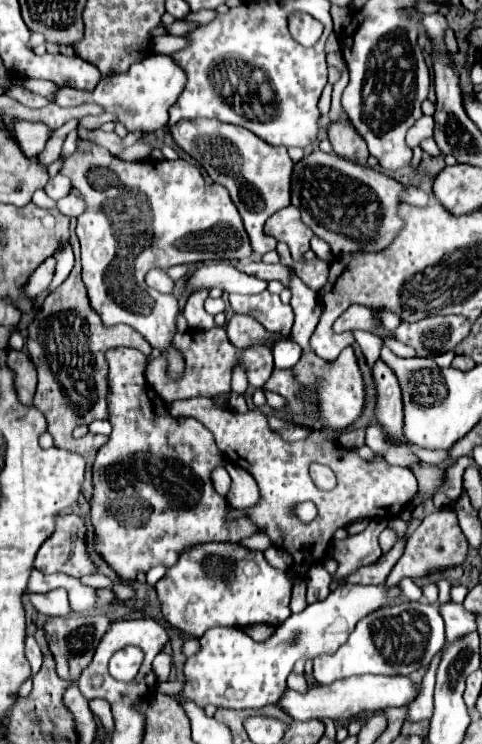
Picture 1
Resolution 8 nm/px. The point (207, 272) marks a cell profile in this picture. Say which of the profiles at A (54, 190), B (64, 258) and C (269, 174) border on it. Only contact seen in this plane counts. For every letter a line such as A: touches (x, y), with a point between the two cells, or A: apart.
A: apart
B: apart
C: apart

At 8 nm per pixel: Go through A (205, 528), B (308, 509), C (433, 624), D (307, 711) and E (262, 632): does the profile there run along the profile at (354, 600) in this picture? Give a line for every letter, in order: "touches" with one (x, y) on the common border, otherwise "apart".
A: apart
B: apart
C: touches (355, 625)
D: touches (282, 696)
E: touches (258, 640)

